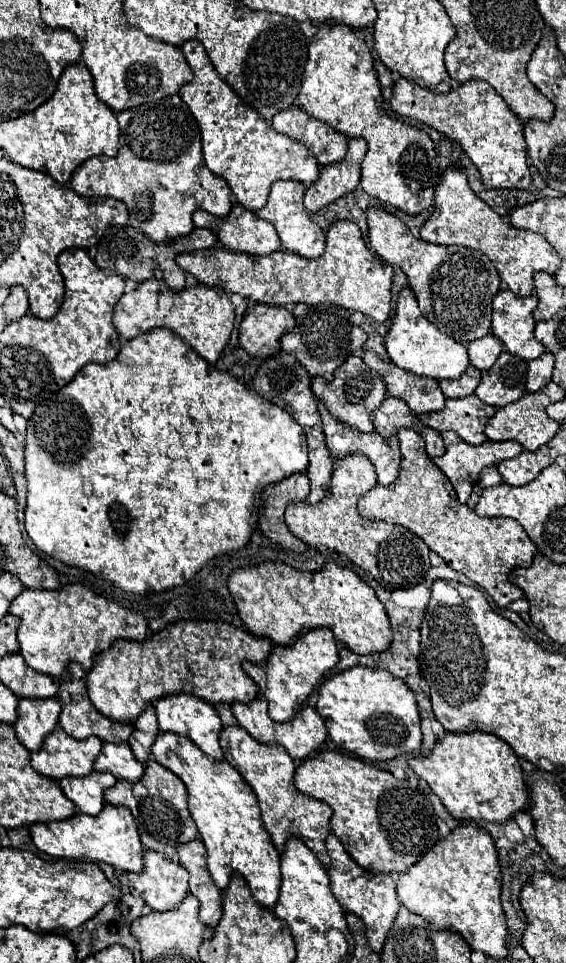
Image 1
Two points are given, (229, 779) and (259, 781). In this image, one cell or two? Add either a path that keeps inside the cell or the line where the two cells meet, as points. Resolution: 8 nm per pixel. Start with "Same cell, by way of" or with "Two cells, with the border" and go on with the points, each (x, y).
Two cells, with the border (225, 759), (242, 775), (242, 778), (250, 785), (254, 794), (258, 797), (262, 822), (264, 822), (266, 830), (270, 833), (278, 854), (281, 855)

